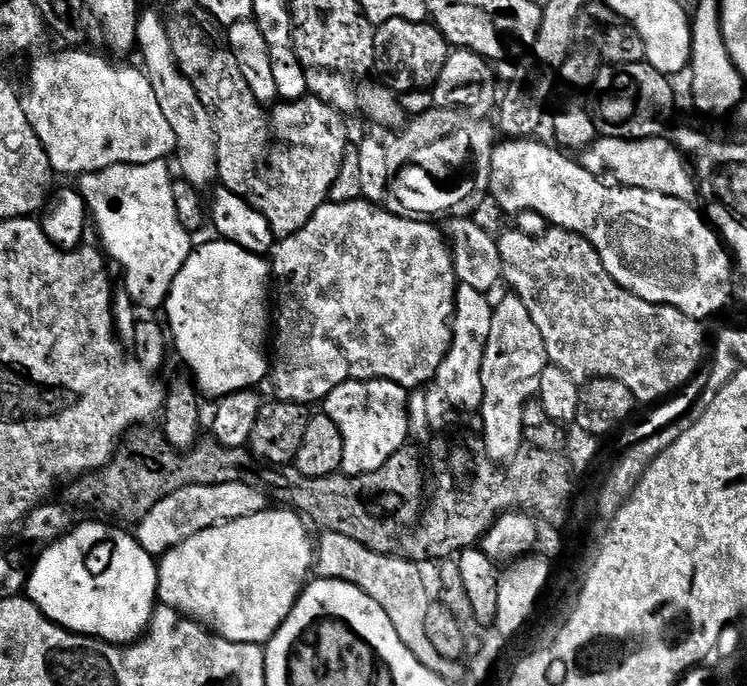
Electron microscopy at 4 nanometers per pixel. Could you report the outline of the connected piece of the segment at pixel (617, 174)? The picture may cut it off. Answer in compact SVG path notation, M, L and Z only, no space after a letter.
M609 136L597 138L589 148L584 149L582 163L590 174L622 188L650 190L654 194L666 194L670 198L689 202L695 201L698 196L698 181L689 161L668 138L650 140L619 140Z

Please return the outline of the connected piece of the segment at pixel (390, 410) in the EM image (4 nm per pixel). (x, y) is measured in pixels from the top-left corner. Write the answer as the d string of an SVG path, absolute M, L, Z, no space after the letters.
M351 380L342 386L338 386L322 401L323 415L330 417L338 428L342 430L344 438L343 475L370 474L374 470L386 466L389 458L407 445L404 443L410 440L410 429L408 426L409 395L409 389L398 386L389 380Z

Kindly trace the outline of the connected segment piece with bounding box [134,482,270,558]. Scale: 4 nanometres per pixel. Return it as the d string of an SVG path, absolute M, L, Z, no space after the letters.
M226 482L210 486L182 486L182 490L174 490L146 518L142 518L134 528L138 543L154 558L176 548L182 542L194 538L194 534L202 534L202 530L210 530L215 524L225 524L238 518L250 518L250 514L269 511L269 493L263 488L255 488L253 484L242 482Z

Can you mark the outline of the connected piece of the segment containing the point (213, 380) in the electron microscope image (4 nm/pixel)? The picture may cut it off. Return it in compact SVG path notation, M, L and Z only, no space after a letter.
M212 238L209 244L193 247L192 253L186 258L186 262L182 266L182 270L178 270L178 278L174 278L174 286L170 286L170 294L168 300L164 304L163 311L168 312L167 327L170 329L170 340L174 345L174 352L184 359L186 367L192 371L191 379L194 381L197 389L205 397L216 396L215 398L223 398L225 396L233 396L236 392L255 389L256 384L265 383L266 377L270 372L270 360L266 355L264 357L264 339L270 336L270 264L263 255L247 252L242 246L231 244L228 240Z

